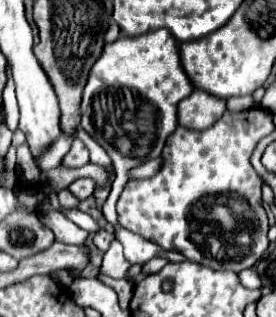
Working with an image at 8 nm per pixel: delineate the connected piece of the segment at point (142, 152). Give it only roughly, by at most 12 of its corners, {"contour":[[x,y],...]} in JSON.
{"contour":[[168,30],[106,44],[80,126],[116,180],[102,210],[132,262],[172,260],[118,224],[126,172],[160,156],[194,88]]}

